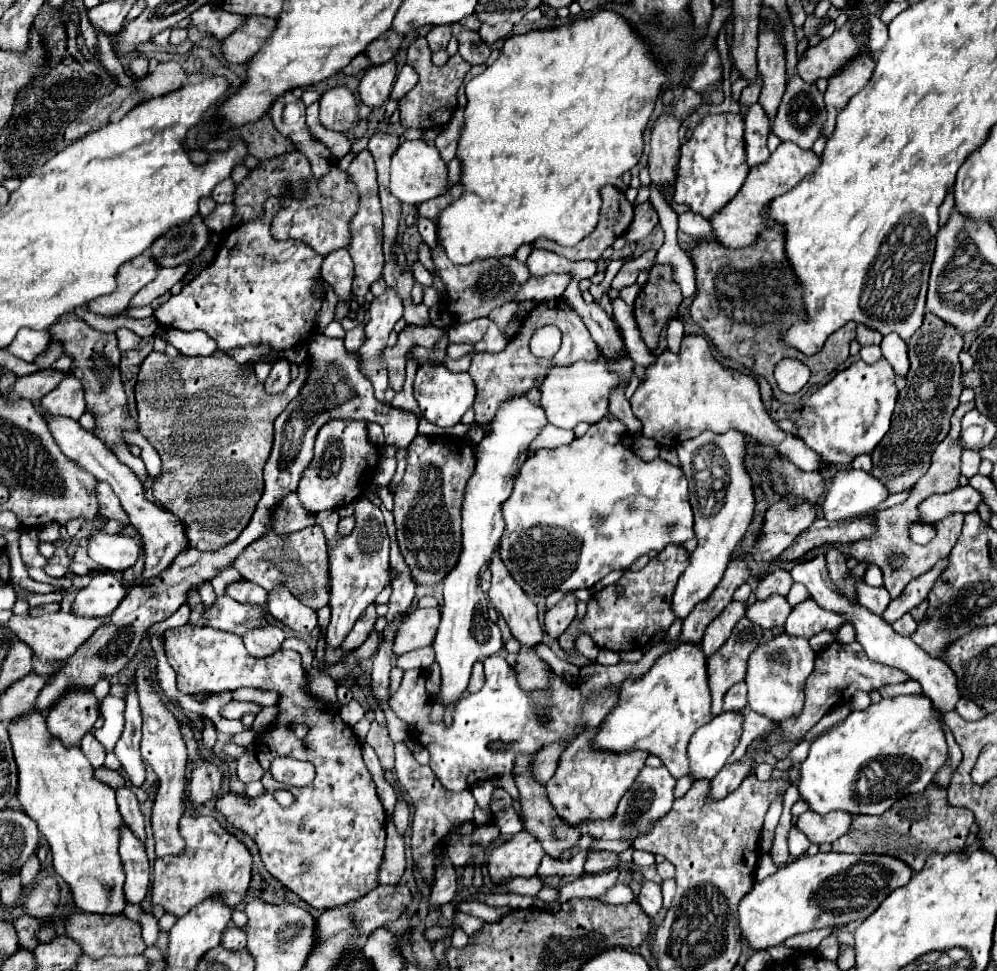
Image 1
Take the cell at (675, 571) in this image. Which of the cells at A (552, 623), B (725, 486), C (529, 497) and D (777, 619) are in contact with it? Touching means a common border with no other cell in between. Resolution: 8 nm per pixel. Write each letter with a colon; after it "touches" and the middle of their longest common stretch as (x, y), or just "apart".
A: touches (566, 628)
B: touches (676, 586)
C: touches (670, 543)
D: apart

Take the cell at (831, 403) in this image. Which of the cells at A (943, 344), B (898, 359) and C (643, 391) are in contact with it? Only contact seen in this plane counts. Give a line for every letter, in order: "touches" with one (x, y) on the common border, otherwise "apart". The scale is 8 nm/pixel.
A: touches (880, 440)
B: touches (890, 364)
C: touches (810, 448)

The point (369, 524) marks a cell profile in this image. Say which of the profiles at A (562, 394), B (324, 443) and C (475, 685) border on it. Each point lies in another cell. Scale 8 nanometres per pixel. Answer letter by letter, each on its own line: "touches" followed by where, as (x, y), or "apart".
A: apart
B: touches (325, 509)
C: apart

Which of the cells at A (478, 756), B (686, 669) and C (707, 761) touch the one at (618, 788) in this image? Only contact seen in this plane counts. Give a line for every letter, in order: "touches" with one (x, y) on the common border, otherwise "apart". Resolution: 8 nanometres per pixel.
A: touches (578, 732)
B: touches (615, 751)
C: apart

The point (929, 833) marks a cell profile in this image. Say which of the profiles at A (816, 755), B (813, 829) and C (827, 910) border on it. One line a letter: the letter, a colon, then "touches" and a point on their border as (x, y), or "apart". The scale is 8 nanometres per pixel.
A: touches (893, 803)
B: touches (846, 832)
C: touches (877, 852)

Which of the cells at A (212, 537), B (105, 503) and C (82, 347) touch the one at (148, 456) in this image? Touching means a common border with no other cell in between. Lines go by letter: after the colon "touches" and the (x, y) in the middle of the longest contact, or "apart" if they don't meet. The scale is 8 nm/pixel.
A: touches (156, 451)
B: apart
C: touches (126, 432)

